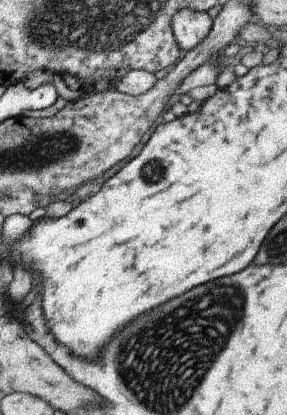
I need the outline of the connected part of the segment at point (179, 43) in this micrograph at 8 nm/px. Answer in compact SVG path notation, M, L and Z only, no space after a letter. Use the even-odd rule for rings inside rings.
M188 9L173 13L170 18L171 32L176 42L175 48L179 48L182 54L199 44L211 28L212 20L205 11Z

